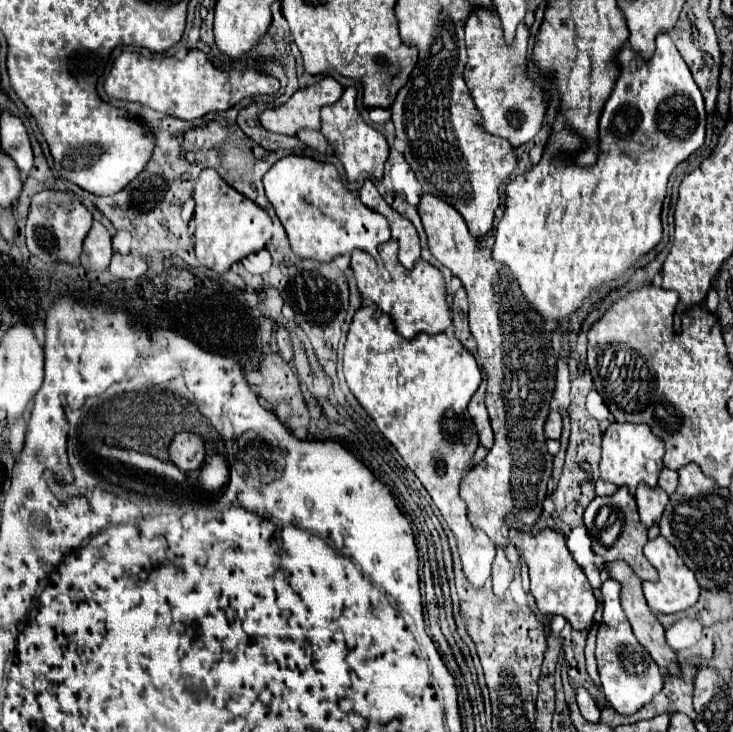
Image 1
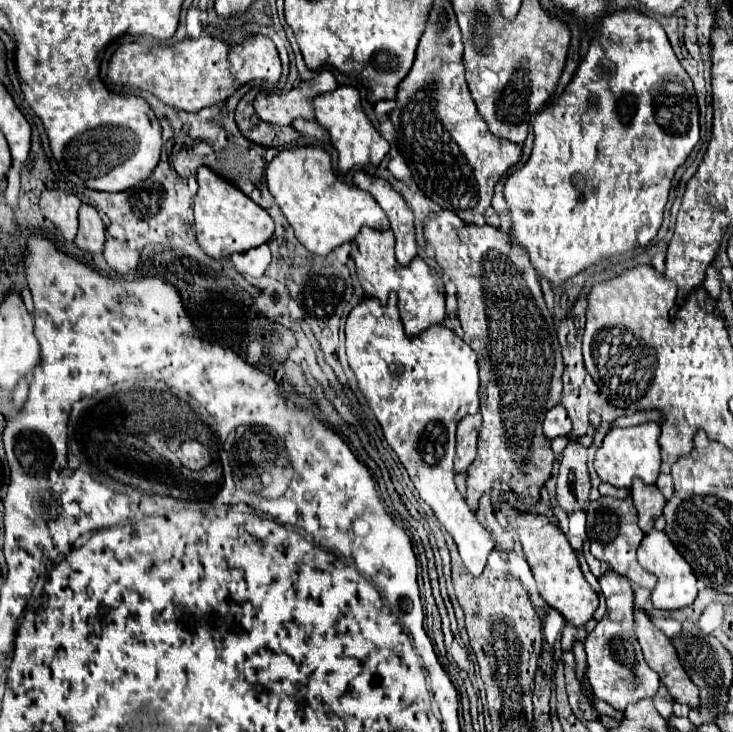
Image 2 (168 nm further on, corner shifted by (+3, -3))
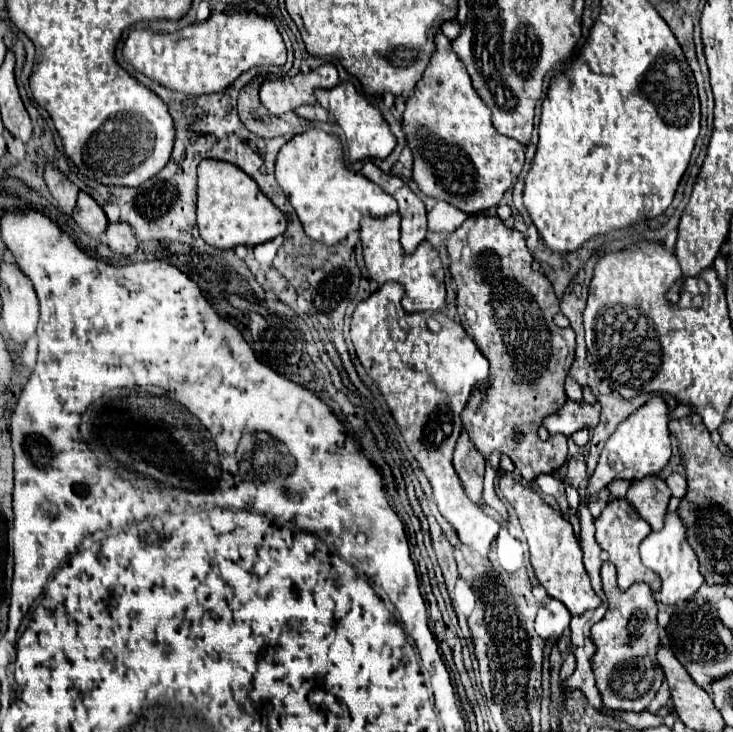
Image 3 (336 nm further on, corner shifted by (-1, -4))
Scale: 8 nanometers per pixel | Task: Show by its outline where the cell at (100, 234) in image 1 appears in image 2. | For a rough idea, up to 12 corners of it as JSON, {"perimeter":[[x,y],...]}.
{"perimeter":[[81,203],[75,245],[89,253],[105,247],[105,227],[93,205]]}

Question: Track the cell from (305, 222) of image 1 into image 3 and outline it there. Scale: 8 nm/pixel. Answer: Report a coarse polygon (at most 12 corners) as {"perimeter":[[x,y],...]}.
{"perimeter":[[323,130],[279,150],[275,178],[311,240],[333,246],[393,196]]}

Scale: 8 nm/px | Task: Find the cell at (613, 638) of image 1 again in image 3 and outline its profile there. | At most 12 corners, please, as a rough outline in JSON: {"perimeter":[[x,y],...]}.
{"perimeter":[[601,566],[609,608],[593,624],[591,668],[611,710],[645,710],[663,682],[657,604],[619,590]]}

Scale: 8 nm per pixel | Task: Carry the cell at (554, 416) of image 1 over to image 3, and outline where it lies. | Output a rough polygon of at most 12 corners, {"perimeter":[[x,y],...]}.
{"perimeter":[[567,400],[543,420],[549,436],[597,426],[599,406]]}

